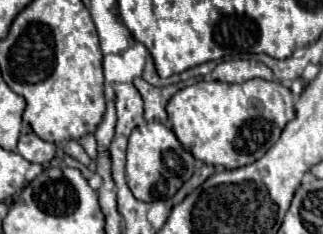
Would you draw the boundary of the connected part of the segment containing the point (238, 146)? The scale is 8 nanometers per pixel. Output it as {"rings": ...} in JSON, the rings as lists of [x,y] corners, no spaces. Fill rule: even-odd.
{"rings":[[[250,79],[242,85],[200,81],[176,91],[166,113],[174,135],[196,159],[212,167],[238,169],[254,163],[278,141],[284,125],[294,117],[294,101],[290,89],[278,81]]]}

